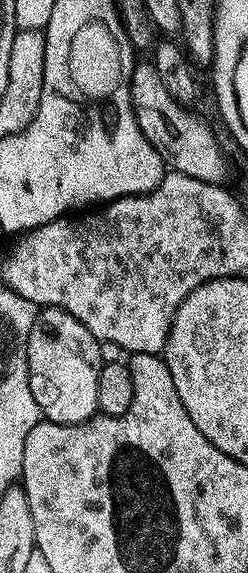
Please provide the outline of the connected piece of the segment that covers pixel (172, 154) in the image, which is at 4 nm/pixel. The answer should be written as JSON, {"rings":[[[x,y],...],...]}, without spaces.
{"rings":[[[152,62],[134,63],[129,79],[129,99],[133,101],[138,126],[172,171],[199,178],[208,184],[221,184],[224,181],[225,156],[221,153],[216,136],[199,117],[189,113],[192,111],[188,107],[167,94],[161,75]]]}

